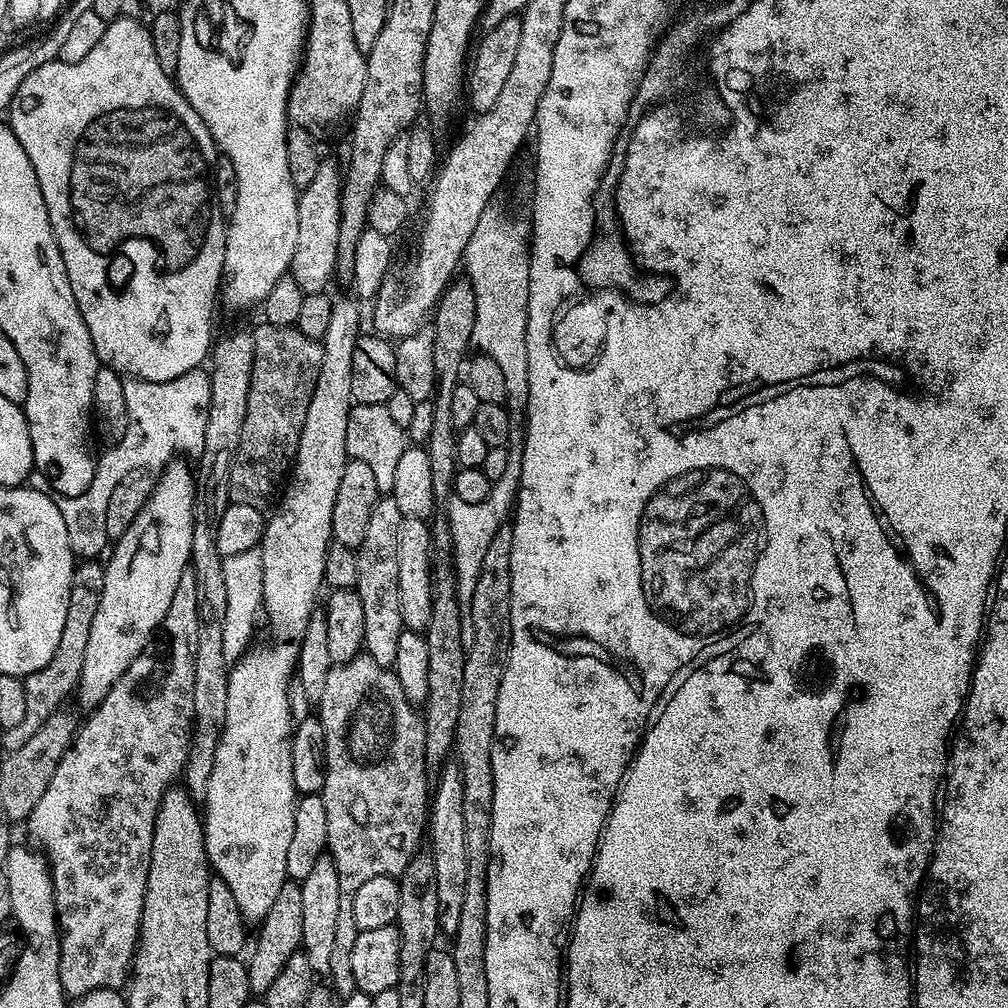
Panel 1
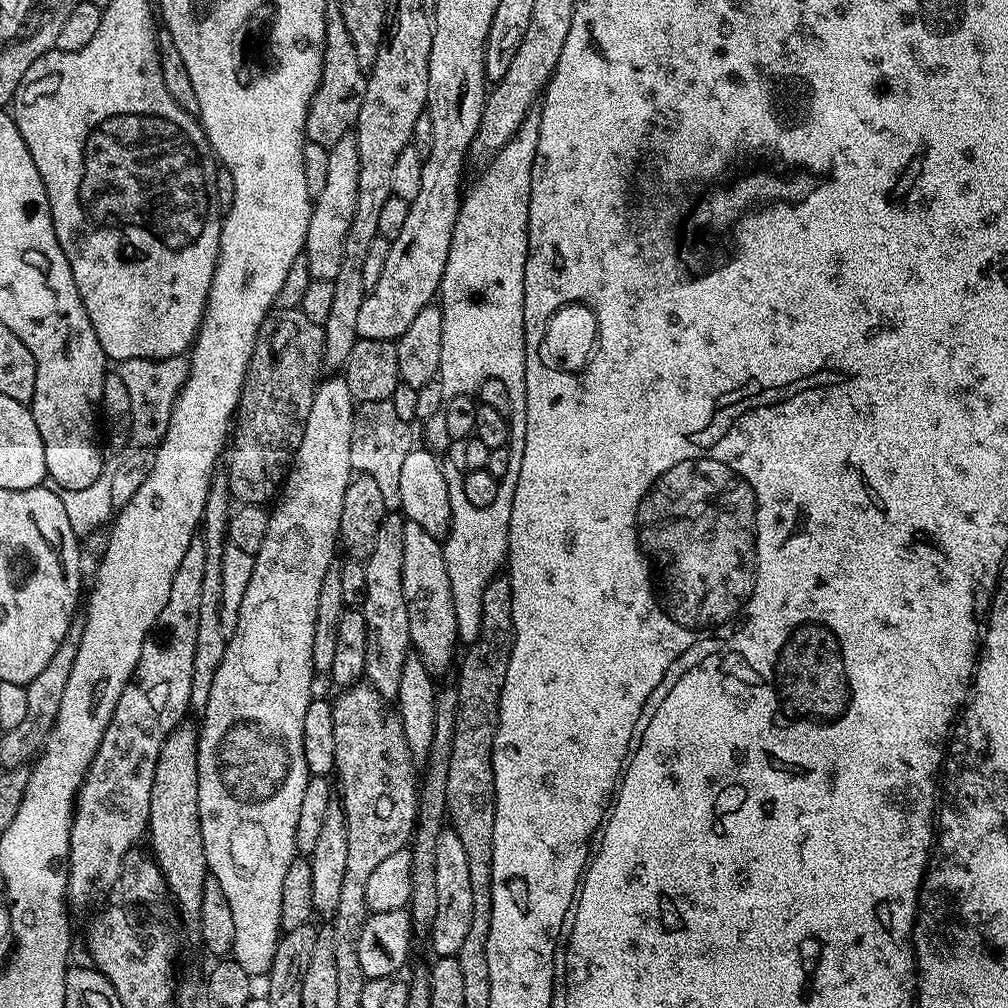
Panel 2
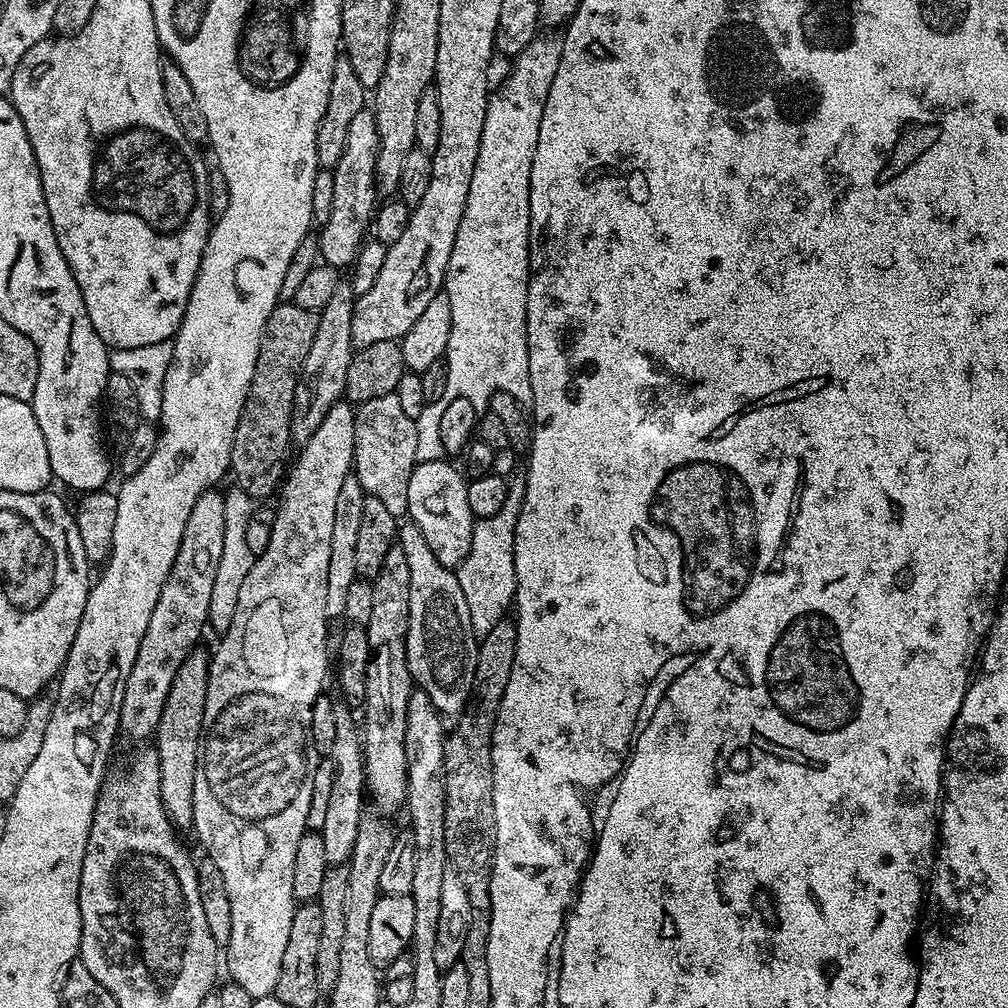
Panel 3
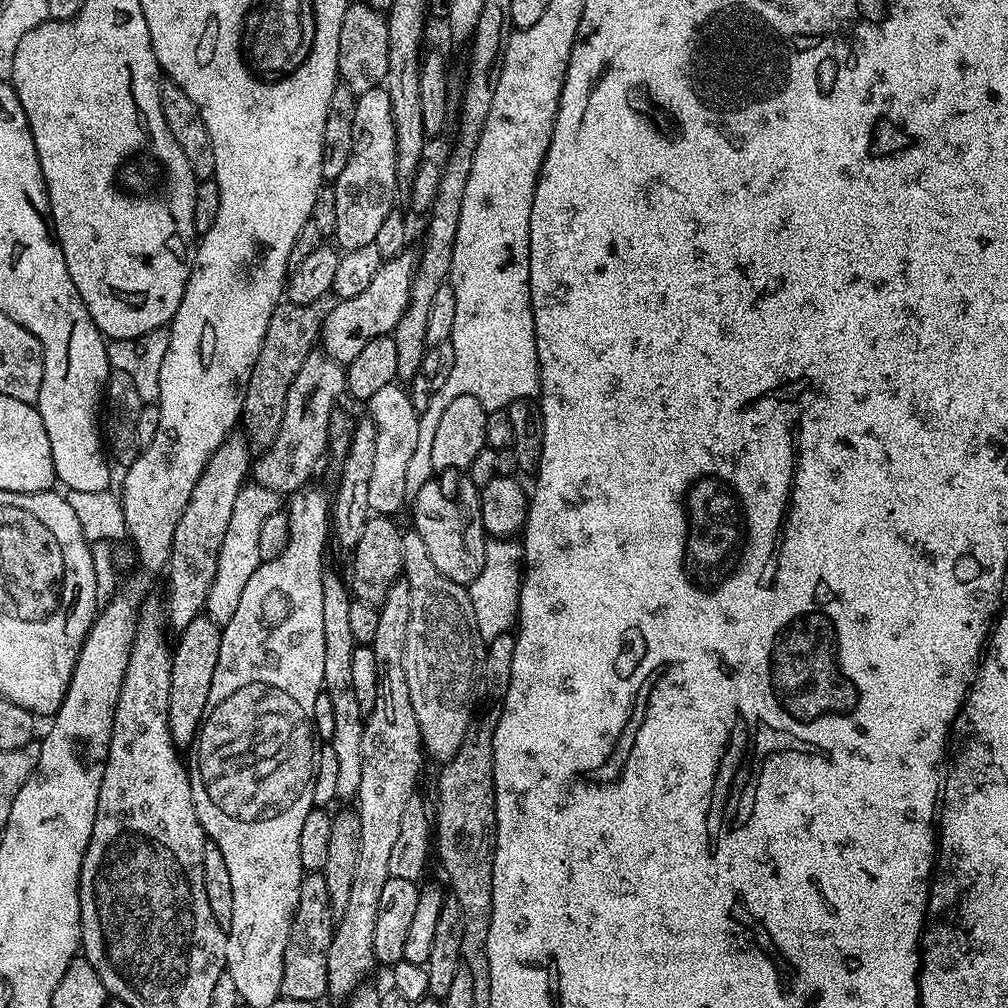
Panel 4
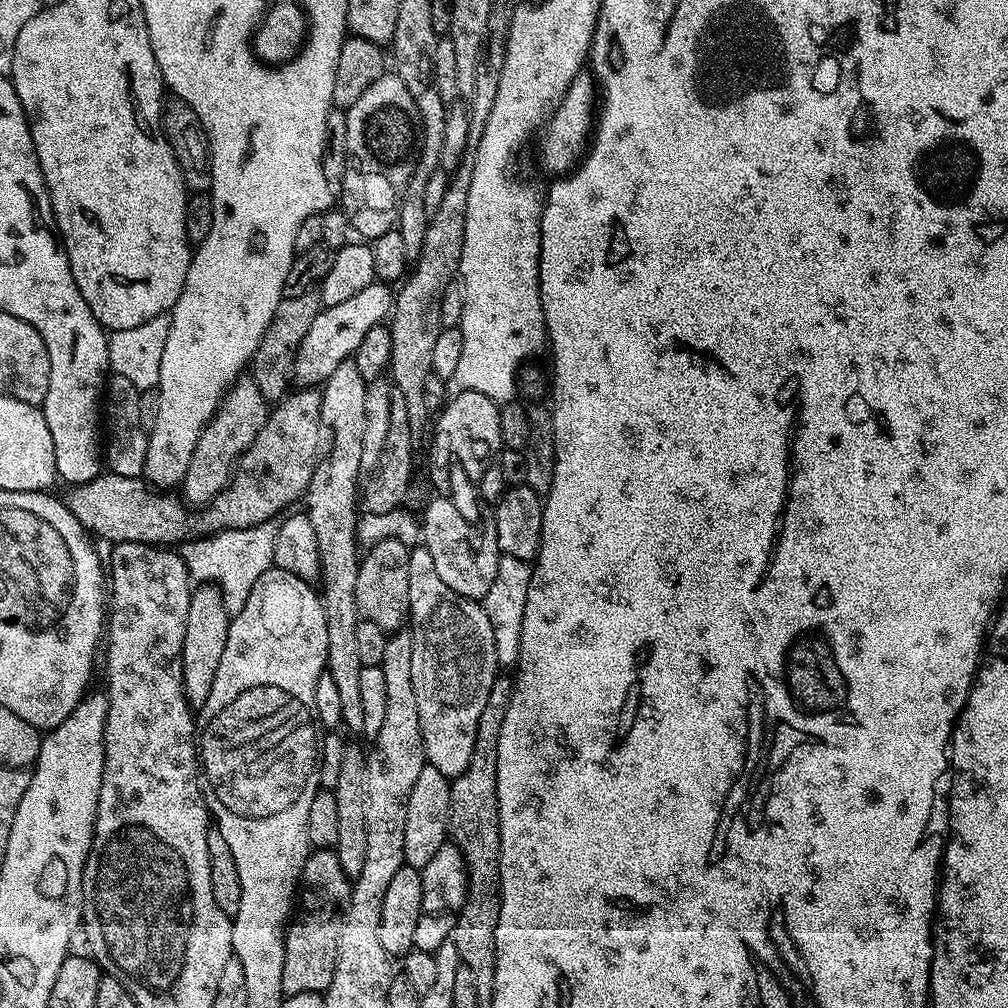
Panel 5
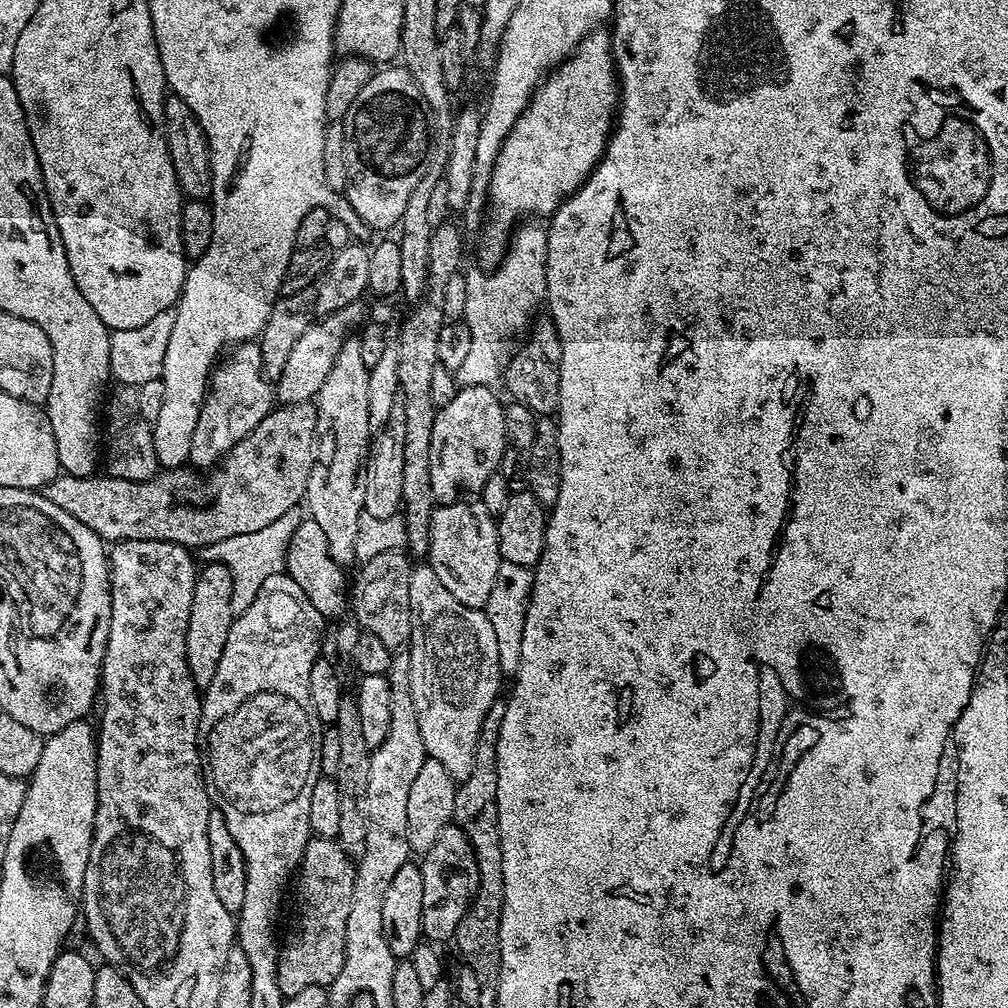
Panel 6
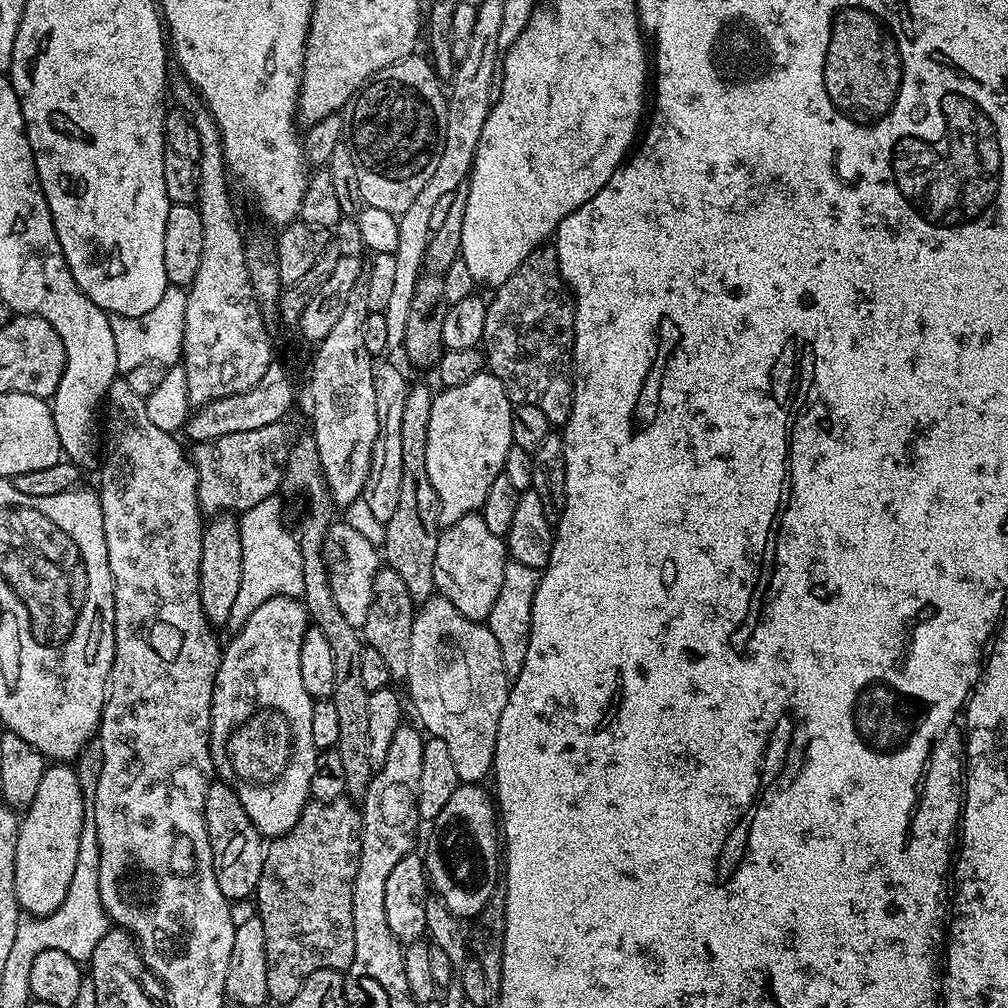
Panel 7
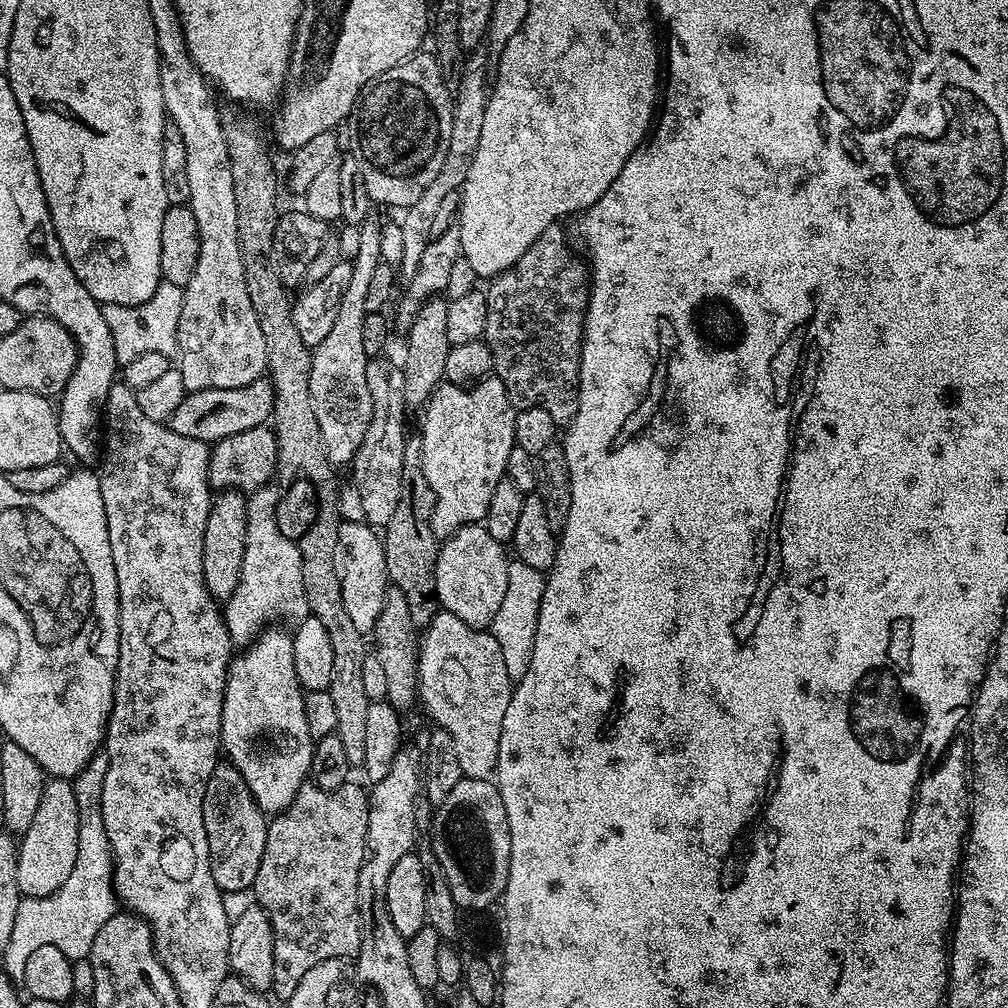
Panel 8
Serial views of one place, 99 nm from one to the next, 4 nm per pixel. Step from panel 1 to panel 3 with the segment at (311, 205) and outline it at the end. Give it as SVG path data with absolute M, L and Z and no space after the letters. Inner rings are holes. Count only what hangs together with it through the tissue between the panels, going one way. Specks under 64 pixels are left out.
M365 110L350 121L350 130L346 134L346 150L342 150L342 158L338 158L335 169L332 172L334 178L334 206L330 206L330 218L319 229L320 260L337 270L351 269L356 263L359 254L370 229L373 227L373 217L378 209L376 195L376 155L378 154L378 126L376 117L371 111Z

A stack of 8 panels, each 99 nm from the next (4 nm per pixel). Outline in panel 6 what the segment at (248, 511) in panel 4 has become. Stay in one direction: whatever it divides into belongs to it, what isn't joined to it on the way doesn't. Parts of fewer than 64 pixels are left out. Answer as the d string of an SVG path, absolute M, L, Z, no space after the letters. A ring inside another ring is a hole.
M293 510L282 514L268 526L262 526L262 530L254 530L250 534L238 534L234 538L226 538L214 545L215 551L220 552L219 559L227 564L234 582L234 594L232 595L233 613L244 612L250 602L254 602L260 589L271 576L279 576L285 571L286 557L295 534L296 527L300 525L302 516L299 511Z

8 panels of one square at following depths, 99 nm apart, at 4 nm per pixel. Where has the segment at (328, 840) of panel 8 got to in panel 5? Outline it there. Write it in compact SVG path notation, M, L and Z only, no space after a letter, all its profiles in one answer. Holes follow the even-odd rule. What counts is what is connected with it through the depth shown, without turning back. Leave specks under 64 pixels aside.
M316 850L309 855L304 863L302 874L298 877L300 884L300 896L298 892L298 911L294 919L287 925L284 938L284 965L282 966L282 990L285 997L294 994L306 994L318 992L323 994L330 986L336 955L338 954L338 934L342 934L342 922L344 911L350 902L352 893L352 880L342 870L335 851Z

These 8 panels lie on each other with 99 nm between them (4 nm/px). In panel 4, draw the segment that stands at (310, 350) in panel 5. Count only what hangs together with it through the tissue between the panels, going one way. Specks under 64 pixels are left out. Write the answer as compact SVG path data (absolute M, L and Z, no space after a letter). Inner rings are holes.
M411 250L400 252L381 263L378 274L374 274L374 282L370 282L370 286L366 286L366 290L362 290L362 294L356 295L355 298L336 300L329 307L328 314L324 317L324 326L320 330L319 343L322 345L324 353L346 366L351 360L358 358L358 353L365 348L366 342L379 336L392 334L395 327L398 326L399 319L406 314L407 304L411 302L412 280L417 267L418 256L415 251L413 253Z

